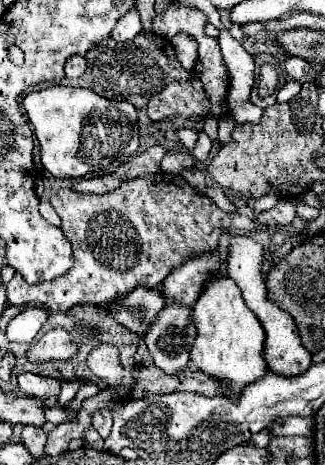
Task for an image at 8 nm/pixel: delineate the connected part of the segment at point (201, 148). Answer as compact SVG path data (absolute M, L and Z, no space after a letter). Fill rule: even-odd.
M199 131L199 141L197 141L195 149L193 149L193 157L197 159L197 163L199 163L199 165L201 165L201 163L205 163L205 161L209 159L209 155L211 155L211 147L213 147L211 139L209 139L203 131Z

